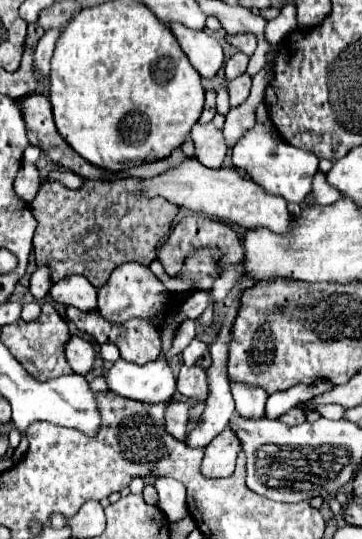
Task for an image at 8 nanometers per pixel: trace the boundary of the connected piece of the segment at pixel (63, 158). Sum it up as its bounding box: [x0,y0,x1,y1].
[19,93,109,179]

